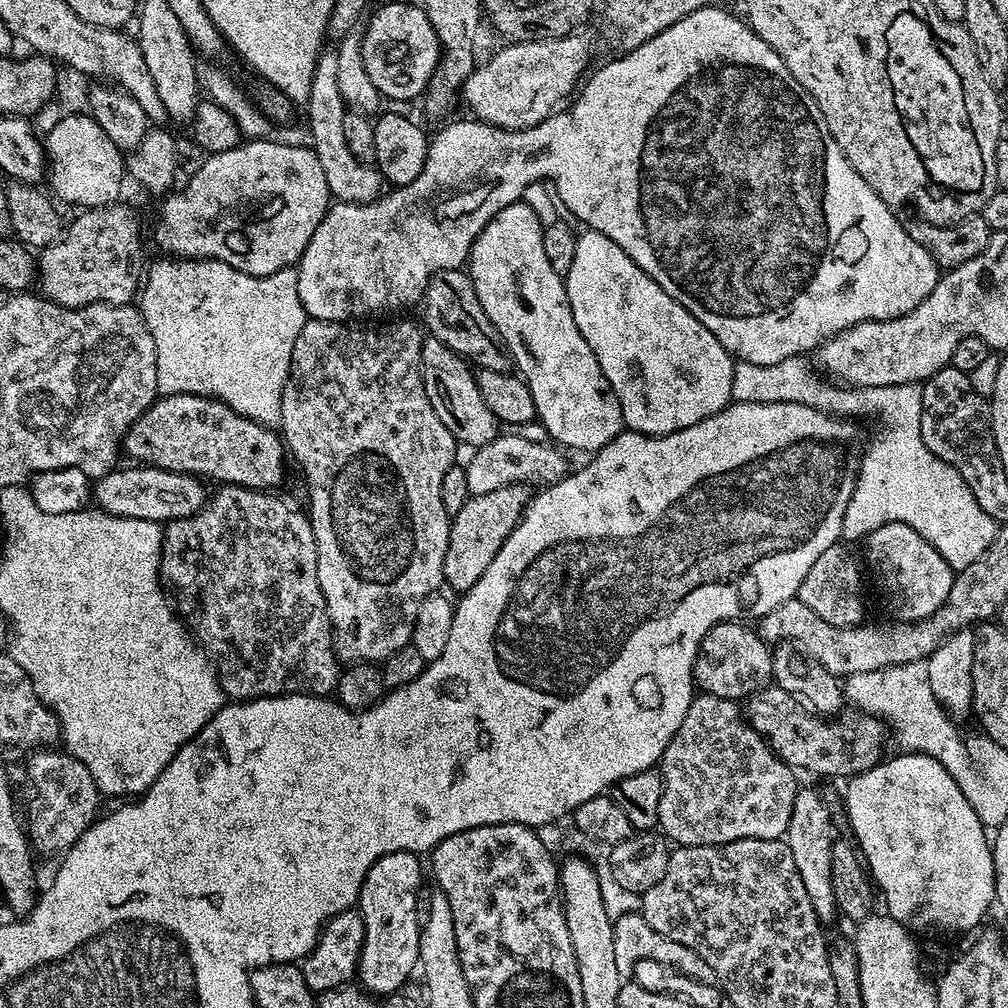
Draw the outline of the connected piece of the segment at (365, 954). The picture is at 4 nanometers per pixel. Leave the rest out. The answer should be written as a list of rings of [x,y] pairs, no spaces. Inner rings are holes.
[[[391,852],[380,856],[362,882],[358,911],[366,926],[366,938],[362,942],[358,980],[369,993],[380,998],[399,993],[420,963],[421,926],[415,913],[422,889],[420,860],[414,852]]]

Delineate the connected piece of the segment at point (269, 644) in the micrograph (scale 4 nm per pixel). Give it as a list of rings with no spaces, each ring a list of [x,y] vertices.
[[[220,486],[207,497],[207,503],[204,507],[197,510],[191,517],[184,517],[181,520],[174,520],[164,528],[164,551],[160,553],[160,575],[163,583],[176,591],[176,600],[174,596],[174,608],[181,620],[184,621],[189,632],[192,633],[197,644],[208,653],[208,659],[212,661],[216,677],[220,680],[220,688],[223,690],[225,697],[229,701],[239,702],[241,700],[257,700],[259,696],[288,696],[292,692],[301,692],[303,696],[322,696],[327,697],[329,694],[335,693],[336,683],[340,681],[342,671],[341,665],[336,658],[336,649],[334,647],[334,637],[332,634],[332,623],[328,617],[328,607],[326,606],[326,598],[322,594],[322,586],[318,586],[318,550],[314,542],[314,530],[312,529],[312,521],[303,511],[295,512],[292,508],[287,508],[280,500],[275,500],[275,495],[269,494],[264,490],[255,488],[237,488],[235,486]]]

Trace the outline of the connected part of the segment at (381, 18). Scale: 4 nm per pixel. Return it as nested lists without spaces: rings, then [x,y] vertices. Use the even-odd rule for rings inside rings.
[[[384,4],[371,13],[368,28],[363,29],[362,62],[370,82],[378,86],[381,97],[392,100],[412,100],[423,97],[430,78],[440,61],[442,51],[438,34],[430,26],[423,7],[416,4]],[[376,12],[376,13],[375,13]]]

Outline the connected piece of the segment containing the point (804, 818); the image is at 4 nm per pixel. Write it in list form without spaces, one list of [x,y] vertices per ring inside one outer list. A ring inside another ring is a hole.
[[[801,787],[794,798],[794,810],[790,810],[790,826],[786,833],[786,843],[790,854],[794,854],[794,866],[802,877],[802,886],[810,894],[814,914],[820,921],[828,922],[838,916],[834,882],[831,880],[832,816],[824,805],[824,800],[812,788]]]

